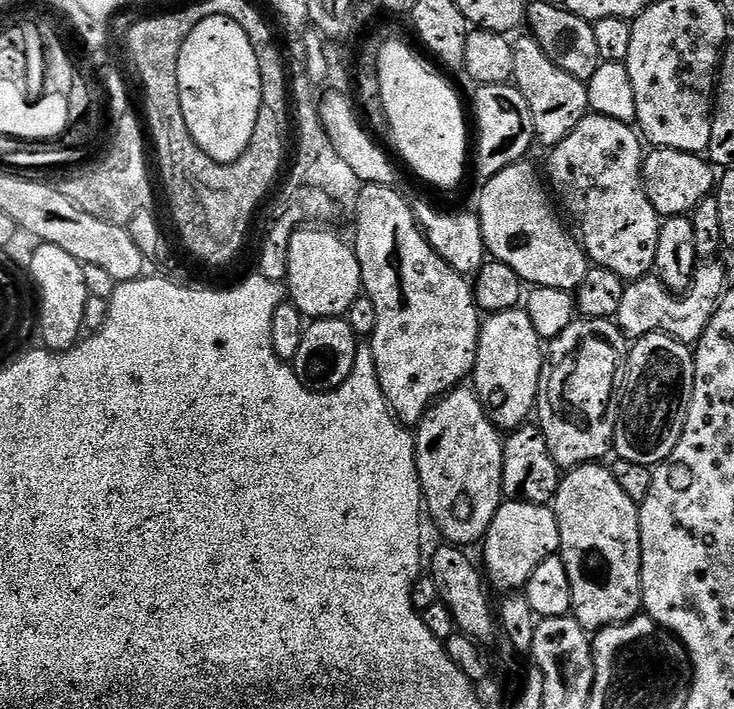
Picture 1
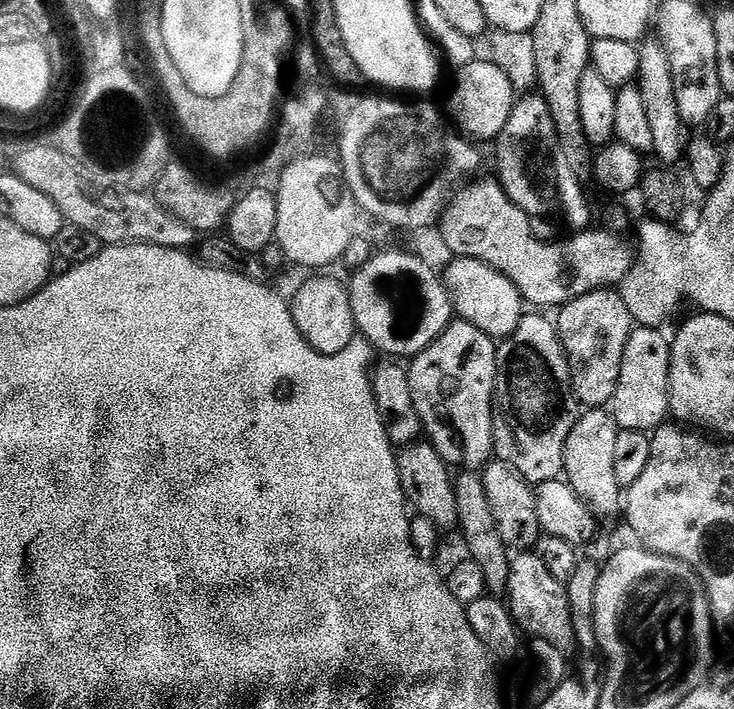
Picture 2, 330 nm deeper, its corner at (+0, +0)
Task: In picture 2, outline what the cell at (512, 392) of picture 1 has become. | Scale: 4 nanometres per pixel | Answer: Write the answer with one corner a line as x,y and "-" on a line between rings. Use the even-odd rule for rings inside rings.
456,258
451,262
453,264
448,268
448,276
446,272
446,283
455,315
468,324
478,326
478,330
493,338
507,338
515,334
526,315
526,301
514,282
477,260

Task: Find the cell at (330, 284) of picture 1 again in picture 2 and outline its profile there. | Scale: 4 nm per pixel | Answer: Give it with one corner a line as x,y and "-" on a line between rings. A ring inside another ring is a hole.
331,155
307,157
294,161
280,178
280,188
274,193
278,206
278,226
276,227
275,243
280,244
285,261
301,264
304,268
328,270
331,264
339,265
346,248
358,235
356,223
362,220
362,213
356,206
356,199
350,194
348,183
344,180
339,163
331,160

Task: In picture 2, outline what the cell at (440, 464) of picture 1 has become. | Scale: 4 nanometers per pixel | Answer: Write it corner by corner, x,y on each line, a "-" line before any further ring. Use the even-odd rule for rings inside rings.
457,319
448,325
447,331
431,344
425,352
411,361
412,368
407,369
408,381
410,382
410,394
414,394
414,410
418,410
418,418
424,427
423,435
427,443
432,444
434,450
444,459
445,463
456,470
480,470
493,459
492,453
492,408
494,412
494,397
496,394
496,361
498,359
498,344
493,337
488,336
478,326
466,323
465,320

